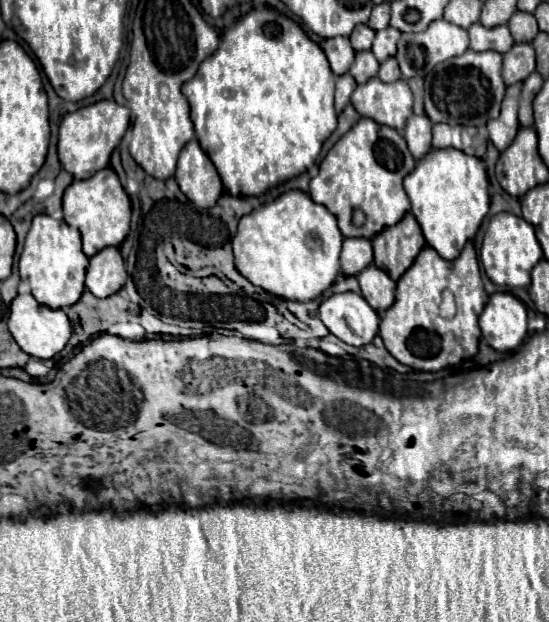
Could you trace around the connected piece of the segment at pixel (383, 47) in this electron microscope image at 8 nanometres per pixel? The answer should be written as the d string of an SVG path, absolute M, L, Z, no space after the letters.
M388 26L384 30L376 32L374 44L372 44L372 52L378 58L378 62L384 62L388 56L396 54L396 42L400 38L400 30Z

